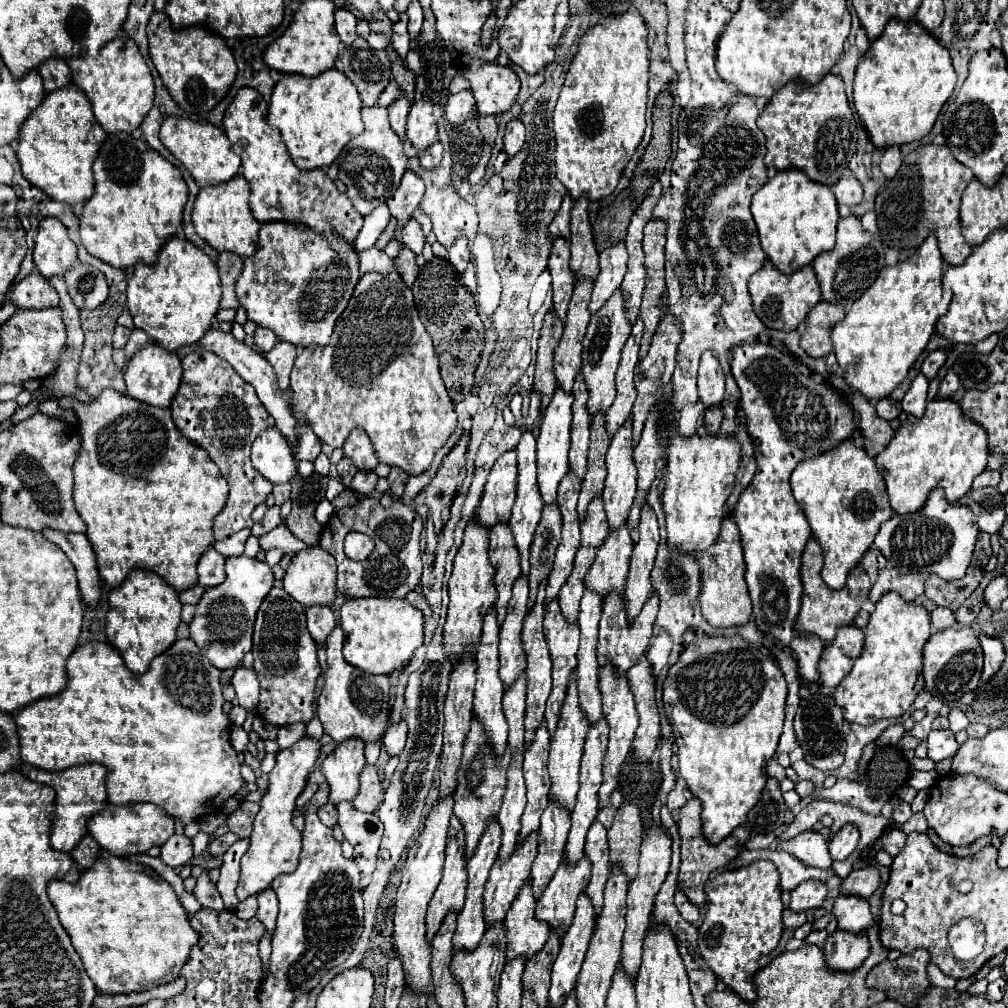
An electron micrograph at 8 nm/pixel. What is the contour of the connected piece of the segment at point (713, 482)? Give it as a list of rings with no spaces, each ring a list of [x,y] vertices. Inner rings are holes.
[[[668,421],[668,473],[662,491],[662,507],[666,513],[668,543],[686,553],[700,555],[708,549],[718,533],[724,517],[724,503],[734,489],[736,471],[740,467],[740,443],[734,435],[690,437],[682,439],[670,431]]]

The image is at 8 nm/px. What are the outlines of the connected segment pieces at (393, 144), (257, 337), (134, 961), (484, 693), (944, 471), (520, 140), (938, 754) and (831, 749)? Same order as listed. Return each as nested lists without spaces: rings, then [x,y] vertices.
[[[378,105],[368,109],[364,107],[362,121],[364,121],[364,133],[354,137],[338,157],[338,179],[346,185],[348,199],[352,199],[356,211],[360,211],[360,215],[368,215],[378,205],[386,203],[398,189],[400,179],[406,171],[408,157],[404,155],[400,137],[390,127],[388,111],[384,107]]]
[[[258,327],[256,333],[254,333],[254,343],[256,343],[258,351],[262,351],[262,353],[270,351],[270,349],[276,345],[276,341],[278,341],[278,337],[276,337],[270,329],[262,329],[262,327]]]
[[[104,849],[76,883],[52,879],[48,883],[48,897],[86,973],[106,995],[146,991],[172,983],[190,949],[198,943],[198,933],[190,927],[188,913],[172,887],[150,867]]]
[[[490,607],[490,611],[486,613],[484,619],[484,629],[482,629],[482,639],[478,645],[478,653],[476,653],[476,691],[474,691],[474,713],[476,717],[482,721],[490,743],[496,751],[496,755],[500,757],[506,749],[506,737],[508,737],[508,723],[504,719],[504,709],[502,709],[502,695],[504,695],[504,683],[498,677],[498,641],[500,641],[500,623],[496,619],[496,611],[494,607]]]
[[[932,399],[924,417],[916,423],[902,423],[884,451],[876,455],[876,465],[886,481],[890,507],[896,513],[914,513],[924,505],[926,495],[942,487],[950,503],[958,503],[970,491],[974,477],[988,465],[988,435],[972,419],[960,415],[960,405],[952,399]]]
[[[512,119],[504,133],[504,153],[508,157],[516,155],[524,145],[524,125],[520,119]]]
[[[944,729],[944,731],[930,731],[928,739],[928,757],[938,763],[938,761],[944,761],[948,757],[954,757],[956,751],[960,749],[960,745],[956,743],[954,739],[954,733],[950,729]]]
[[[816,691],[812,697],[802,699],[794,717],[794,729],[796,729],[798,743],[804,749],[804,759],[812,767],[820,771],[832,771],[844,763],[844,751],[846,751],[844,719],[842,719],[842,709],[834,703],[830,693]]]

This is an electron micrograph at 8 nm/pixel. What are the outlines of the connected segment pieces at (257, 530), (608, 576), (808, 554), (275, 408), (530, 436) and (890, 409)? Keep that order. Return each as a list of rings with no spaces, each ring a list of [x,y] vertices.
[[[278,505],[268,507],[264,519],[262,519],[260,523],[254,523],[254,527],[252,527],[252,535],[254,535],[254,537],[264,535],[264,533],[268,533],[272,527],[276,527],[280,521],[282,521],[282,519],[280,519],[280,507],[278,507]]]
[[[626,523],[610,529],[610,535],[606,535],[604,543],[598,547],[596,559],[584,577],[586,587],[598,591],[602,597],[606,597],[612,589],[624,591],[632,545],[634,541]]]
[[[812,537],[804,549],[804,555],[802,555],[802,571],[800,573],[802,573],[802,583],[804,583],[804,597],[802,597],[802,607],[800,607],[796,627],[798,627],[798,631],[812,633],[812,635],[820,637],[822,641],[830,643],[836,637],[836,631],[840,627],[852,625],[854,617],[860,613],[862,605],[868,601],[868,593],[870,593],[872,583],[870,583],[868,573],[858,565],[848,573],[846,585],[842,589],[834,591],[822,583],[822,577],[820,577],[822,567],[824,567],[824,555],[822,555],[818,541]]]
[[[212,325],[212,331],[208,331],[208,335],[204,335],[204,339],[200,339],[200,343],[194,343],[192,347],[194,347],[194,349],[196,349],[196,347],[208,349],[208,351],[220,355],[222,359],[226,359],[226,361],[244,377],[244,381],[250,383],[250,385],[256,389],[256,393],[258,393],[260,401],[264,403],[266,411],[276,419],[276,429],[292,443],[292,447],[296,445],[296,419],[294,419],[294,415],[292,415],[292,409],[290,409],[286,397],[284,397],[282,391],[278,389],[274,369],[266,363],[264,355],[260,355],[260,353],[254,351],[252,347],[248,347],[244,341],[238,341],[232,333],[224,333],[224,331],[220,329],[220,325]]]
[[[532,387],[530,389],[530,413],[528,413],[528,419],[526,419],[526,429],[524,429],[524,435],[516,447],[518,451],[518,497],[516,497],[516,503],[514,503],[514,509],[512,509],[512,517],[510,517],[510,527],[512,527],[512,533],[514,533],[514,539],[516,539],[516,547],[520,551],[520,567],[522,567],[522,575],[528,575],[528,569],[530,569],[530,563],[528,563],[528,547],[532,543],[532,537],[534,537],[534,531],[536,531],[536,525],[540,521],[540,511],[544,507],[544,501],[540,499],[540,491],[536,491],[536,435],[534,431],[530,429],[532,423],[536,423],[536,419],[540,417],[540,393]]]
[[[884,397],[884,399],[880,399],[880,401],[878,401],[876,411],[878,411],[878,415],[880,415],[880,417],[884,417],[884,419],[892,421],[892,419],[896,419],[896,417],[902,413],[902,407],[900,407],[900,401],[892,401],[892,399]]]

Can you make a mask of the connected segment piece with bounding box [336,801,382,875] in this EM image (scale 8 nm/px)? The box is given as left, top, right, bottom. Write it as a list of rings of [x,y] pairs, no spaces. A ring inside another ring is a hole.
[[[348,801],[336,805],[338,825],[354,847],[354,861],[362,875],[372,875],[378,845],[382,839],[382,823],[376,813],[360,813]]]

